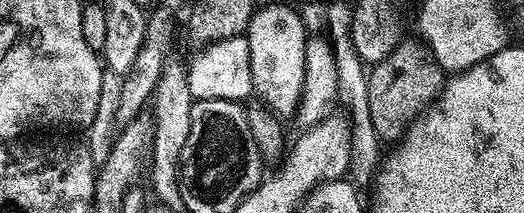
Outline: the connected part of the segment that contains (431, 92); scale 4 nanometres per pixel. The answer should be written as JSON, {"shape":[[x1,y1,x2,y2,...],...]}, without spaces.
{"shape":[[395,46,382,62,369,70,368,83,368,112,372,115,372,127,376,127,379,142,401,142,406,132,442,96,444,88,444,71,427,52,420,48]]}

